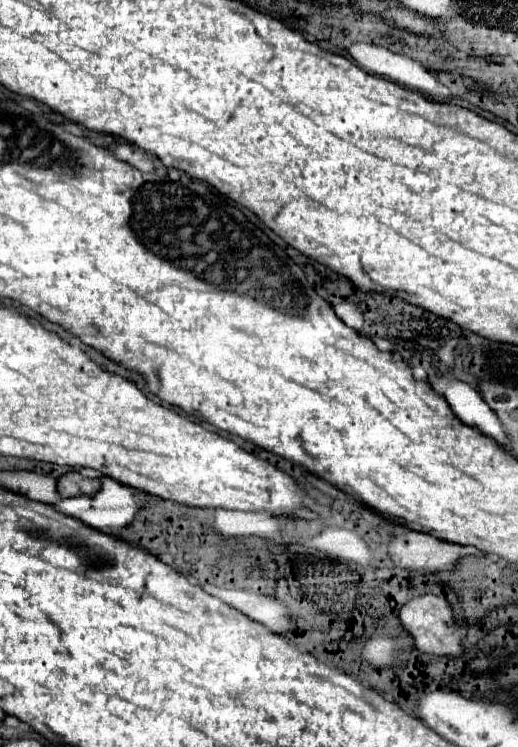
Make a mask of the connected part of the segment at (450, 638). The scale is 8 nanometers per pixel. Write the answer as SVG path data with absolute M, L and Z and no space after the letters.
M418 596L412 598L402 610L400 610L400 622L402 626L414 636L416 648L426 654L436 654L436 656L448 656L448 658L460 658L464 654L462 646L462 634L458 632L458 620L454 616L454 610L450 604L440 598L440 596Z

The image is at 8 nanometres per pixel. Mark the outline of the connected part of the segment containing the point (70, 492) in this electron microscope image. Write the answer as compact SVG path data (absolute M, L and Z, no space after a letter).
M68 472L58 480L60 498L72 498L78 494L96 494L100 490L100 480L84 478L78 472Z

